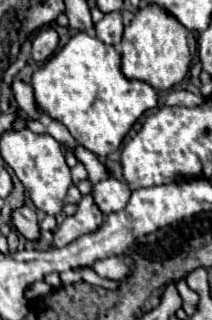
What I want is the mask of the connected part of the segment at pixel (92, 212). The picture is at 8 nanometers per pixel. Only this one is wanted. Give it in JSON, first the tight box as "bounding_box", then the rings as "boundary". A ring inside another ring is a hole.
{"bounding_box":[53,195,103,249],"boundary":[[[87,195],[81,199],[79,211],[73,217],[65,217],[65,221],[53,233],[53,247],[59,249],[63,245],[69,245],[77,237],[95,231],[101,223],[103,223],[103,213],[93,203],[93,197]]]}

